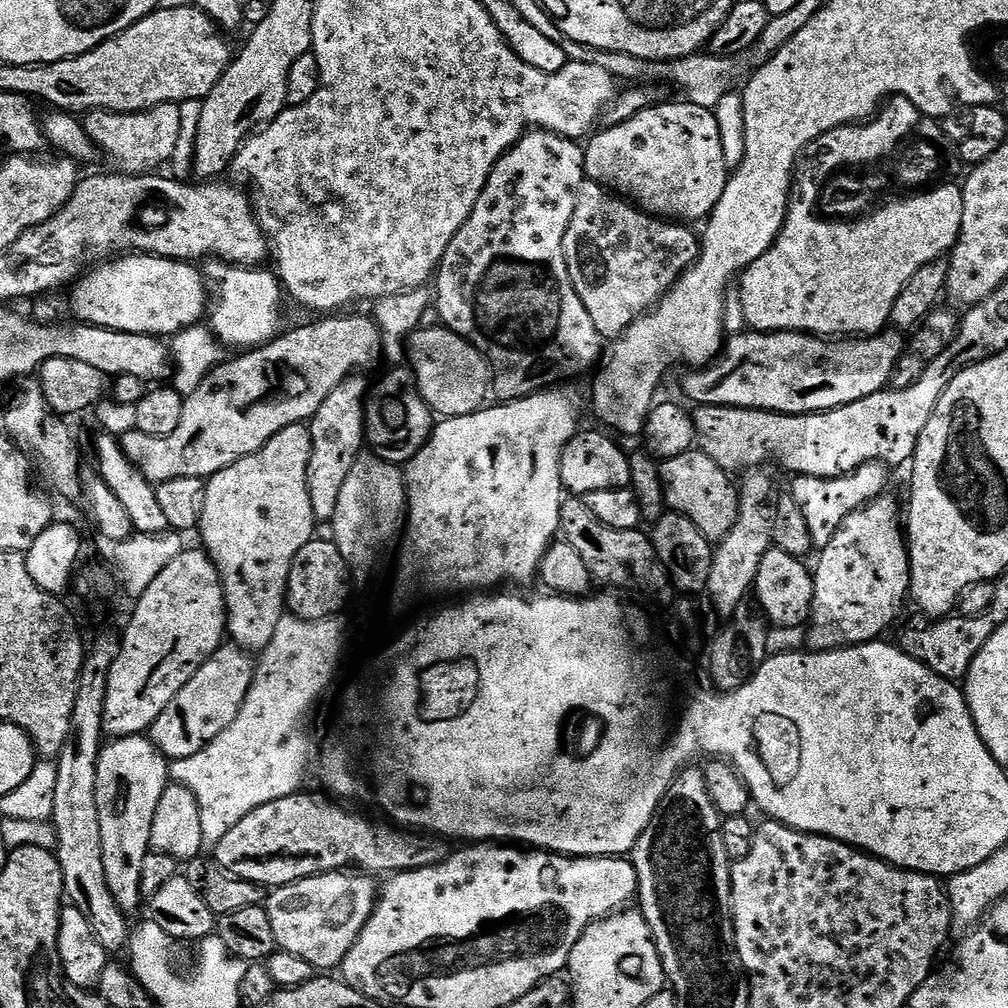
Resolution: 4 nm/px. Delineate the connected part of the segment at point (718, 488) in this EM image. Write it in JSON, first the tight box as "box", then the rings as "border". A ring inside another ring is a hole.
{"box":[660,450,740,542],"border":[[[693,450],[683,452],[674,458],[663,461],[660,464],[660,477],[664,483],[664,503],[673,512],[677,512],[679,516],[690,518],[690,522],[694,522],[694,526],[698,526],[698,530],[709,542],[719,542],[726,538],[726,534],[730,534],[730,530],[734,530],[734,522],[738,522],[738,514],[740,513],[740,493],[737,485],[732,485],[733,477],[722,466],[718,466],[718,462],[714,462],[714,458],[710,458],[703,450]]]}

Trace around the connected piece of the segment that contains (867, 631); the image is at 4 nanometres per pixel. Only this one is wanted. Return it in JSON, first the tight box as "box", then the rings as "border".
{"box":[806,494,912,652],"border":[[[891,494],[876,496],[869,504],[863,504],[830,538],[825,548],[819,549],[820,561],[814,564],[814,598],[812,614],[806,628],[806,644],[813,652],[829,652],[835,648],[852,648],[856,644],[870,644],[880,636],[899,616],[904,599],[912,590],[912,560],[908,556],[906,528],[902,523],[902,504]]]}

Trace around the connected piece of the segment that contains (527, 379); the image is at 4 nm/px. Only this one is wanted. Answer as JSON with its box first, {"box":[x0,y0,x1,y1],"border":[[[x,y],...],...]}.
{"box":[434,130,605,401],"border":[[[543,130],[525,132],[521,140],[508,149],[507,154],[501,156],[494,166],[470,218],[466,218],[462,230],[458,230],[458,234],[454,234],[450,246],[446,246],[446,254],[440,260],[440,267],[434,273],[434,285],[436,284],[436,288],[434,287],[434,311],[436,310],[437,314],[440,315],[439,323],[443,327],[451,328],[453,332],[457,332],[462,339],[468,340],[487,358],[490,369],[490,388],[497,401],[521,400],[527,396],[533,396],[535,392],[543,392],[549,386],[556,386],[564,382],[560,380],[572,380],[575,376],[584,376],[588,371],[591,373],[601,363],[602,357],[605,355],[605,337],[601,336],[598,326],[594,326],[594,318],[590,318],[590,314],[586,314],[586,306],[582,306],[582,298],[578,298],[578,294],[568,277],[568,267],[564,257],[566,230],[570,226],[570,218],[574,214],[576,195],[585,179],[584,148],[577,141],[569,140],[567,136],[560,136],[556,132]]]}

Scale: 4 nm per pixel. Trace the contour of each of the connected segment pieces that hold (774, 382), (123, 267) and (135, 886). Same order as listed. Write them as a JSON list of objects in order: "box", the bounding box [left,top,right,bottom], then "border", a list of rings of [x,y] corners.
[{"box":[684,330,905,416],"border":[[[745,330],[729,335],[720,355],[712,363],[687,373],[689,376],[684,380],[684,392],[690,399],[696,400],[697,405],[725,404],[731,408],[761,408],[763,412],[785,412],[788,416],[828,412],[889,387],[905,343],[905,337],[896,330],[885,330],[863,338],[825,338],[806,332]]]},{"box":[71,254,210,338],"border":[[[124,254],[119,258],[112,258],[100,263],[102,264],[97,268],[90,269],[91,267],[89,267],[71,285],[72,312],[76,315],[73,317],[77,321],[93,324],[99,328],[161,338],[172,338],[184,328],[201,323],[206,312],[206,305],[210,300],[210,293],[206,287],[204,273],[195,263],[168,260],[165,256],[147,254]]]},{"box":[96,735,169,914],"border":[[[143,735],[121,736],[109,739],[101,747],[96,797],[98,822],[102,826],[102,867],[106,870],[106,886],[110,886],[114,902],[125,914],[132,914],[139,908],[141,911],[142,862],[146,862],[150,850],[154,810],[158,810],[158,802],[169,783],[169,761],[151,739]]]}]

